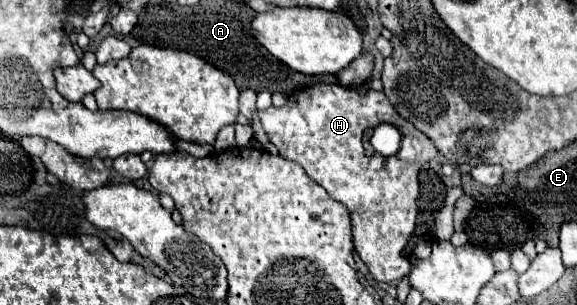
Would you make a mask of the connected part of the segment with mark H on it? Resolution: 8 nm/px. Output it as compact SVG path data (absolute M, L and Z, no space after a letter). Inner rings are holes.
M319 83L293 93L283 107L259 111L259 117L269 141L279 149L279 155L297 161L309 177L349 209L355 251L373 279L379 283L403 279L409 273L409 261L401 257L401 251L417 221L417 173L425 161L423 157L437 155L435 145L393 109L383 91L373 89L361 95L355 89ZM381 123L399 129L401 149L391 157L369 157L365 155L361 137L365 129Z

